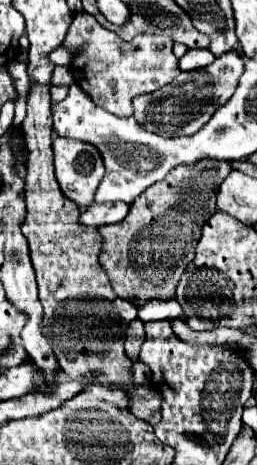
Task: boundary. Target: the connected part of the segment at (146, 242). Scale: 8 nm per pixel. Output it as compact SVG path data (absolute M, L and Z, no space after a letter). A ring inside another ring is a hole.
M199 161L197 165L179 165L167 179L151 185L133 201L127 217L101 227L105 241L101 265L109 273L111 287L121 299L171 299L177 283L193 261L201 229L217 211L217 191L231 167L225 161ZM131 257L131 267L129 267Z

